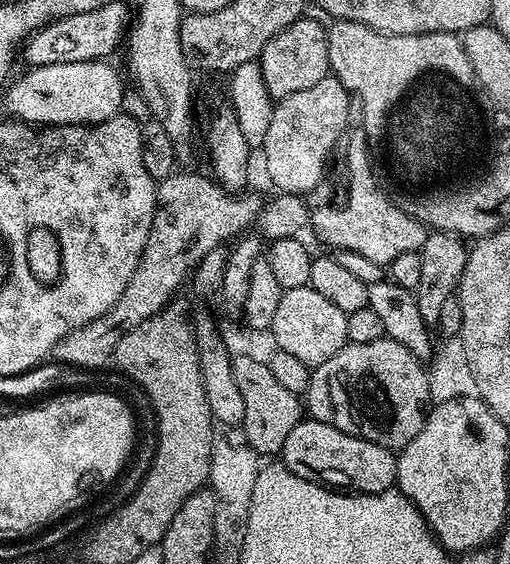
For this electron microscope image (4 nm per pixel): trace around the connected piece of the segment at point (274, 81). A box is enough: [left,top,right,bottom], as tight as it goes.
[259,17,330,101]

